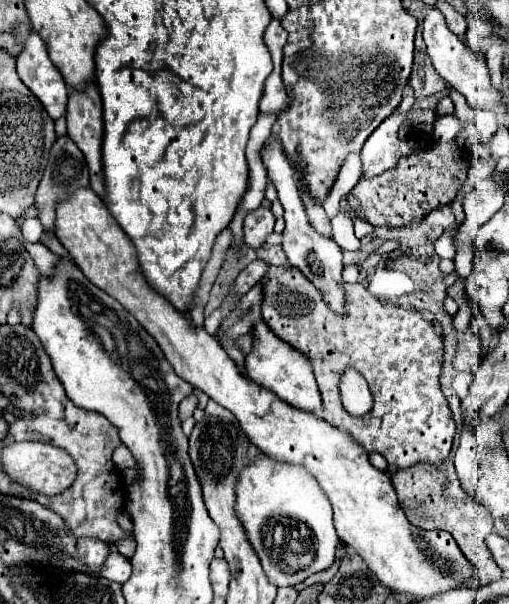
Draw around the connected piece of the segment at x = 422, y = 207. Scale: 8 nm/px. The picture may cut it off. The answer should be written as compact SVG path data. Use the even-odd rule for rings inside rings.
M456 141L430 143L424 151L402 157L390 173L380 177L362 177L350 191L350 197L360 201L362 217L372 227L406 227L416 219L426 217L430 211L454 201L456 193L468 179L468 169L474 155L466 147L458 147Z

